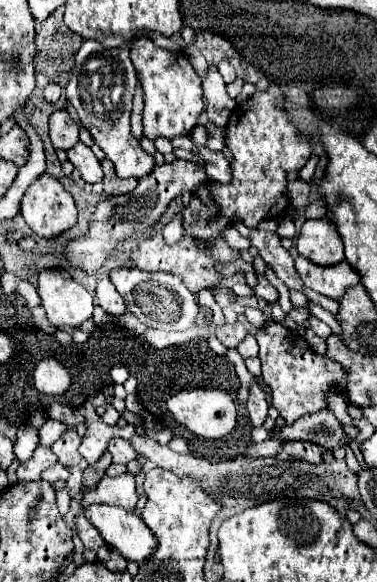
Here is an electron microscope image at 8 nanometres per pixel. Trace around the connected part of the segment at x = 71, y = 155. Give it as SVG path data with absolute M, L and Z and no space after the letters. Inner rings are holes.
M79 142L71 150L67 150L67 160L75 166L75 170L81 172L81 178L85 182L95 184L95 182L103 180L103 170L101 170L99 160L91 152L91 148L87 148L85 144Z

